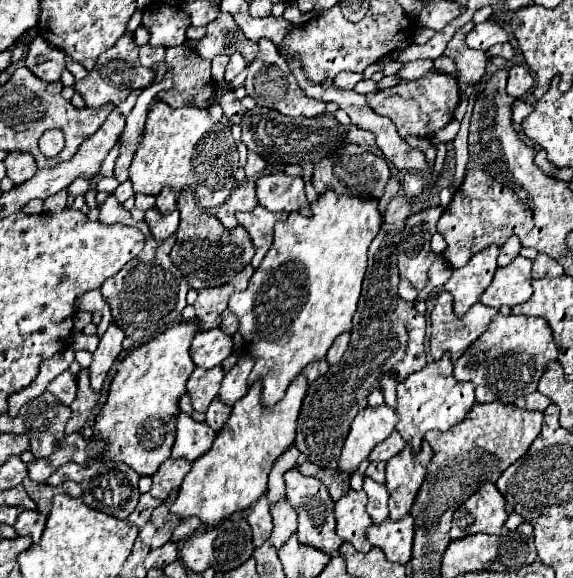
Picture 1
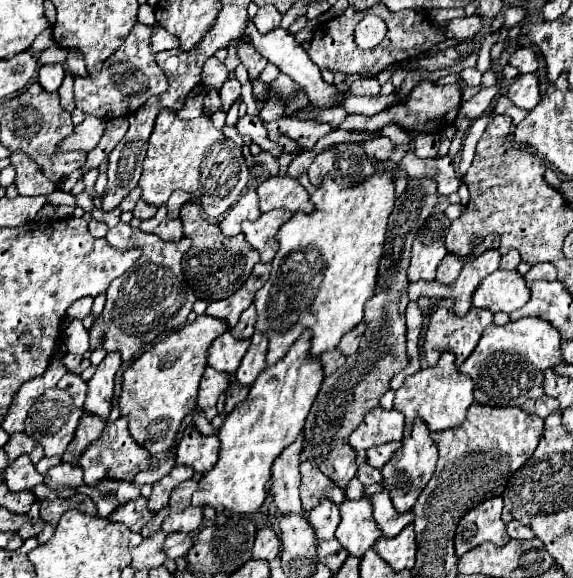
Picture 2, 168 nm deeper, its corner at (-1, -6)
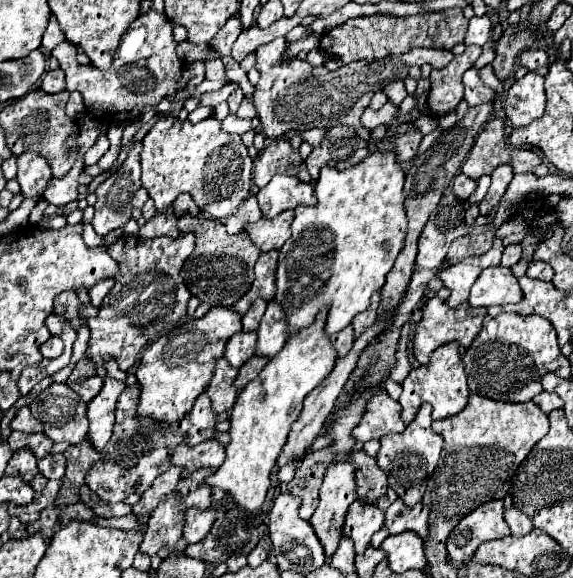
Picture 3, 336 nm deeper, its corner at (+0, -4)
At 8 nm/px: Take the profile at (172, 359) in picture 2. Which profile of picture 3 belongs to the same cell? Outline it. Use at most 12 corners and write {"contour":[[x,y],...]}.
{"contour":[[232,307],[162,335],[136,369],[138,415],[178,421],[208,387]]}

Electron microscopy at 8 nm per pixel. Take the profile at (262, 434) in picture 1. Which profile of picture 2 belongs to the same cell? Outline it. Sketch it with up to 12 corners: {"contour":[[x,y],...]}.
{"contour":[[305,331],[219,429],[193,507],[255,513],[323,381]]}

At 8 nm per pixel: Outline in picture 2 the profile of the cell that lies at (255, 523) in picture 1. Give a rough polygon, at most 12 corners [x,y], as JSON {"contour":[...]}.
{"contour":[[257,529],[253,559],[273,561],[279,555],[277,533]]}

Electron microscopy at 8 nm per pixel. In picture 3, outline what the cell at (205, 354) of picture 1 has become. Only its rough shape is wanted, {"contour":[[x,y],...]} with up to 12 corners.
{"contour":[[238,333],[224,357],[242,367],[256,351],[256,333]]}

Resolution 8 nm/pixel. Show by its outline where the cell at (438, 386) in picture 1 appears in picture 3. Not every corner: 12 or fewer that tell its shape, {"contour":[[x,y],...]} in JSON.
{"contour":[[458,343],[408,373],[398,399],[402,421],[430,403],[434,419],[460,413],[468,383]]}

